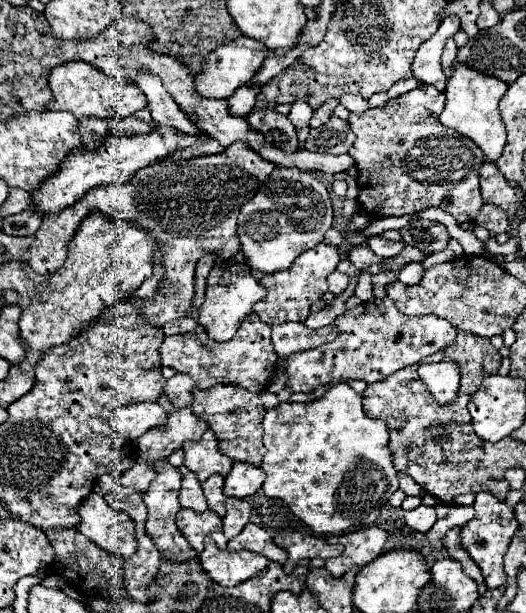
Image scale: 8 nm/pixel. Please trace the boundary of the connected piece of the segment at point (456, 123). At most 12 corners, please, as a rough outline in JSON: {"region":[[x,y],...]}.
{"region":[[456,65],[440,123],[472,139],[490,161],[506,129],[508,85]]}

